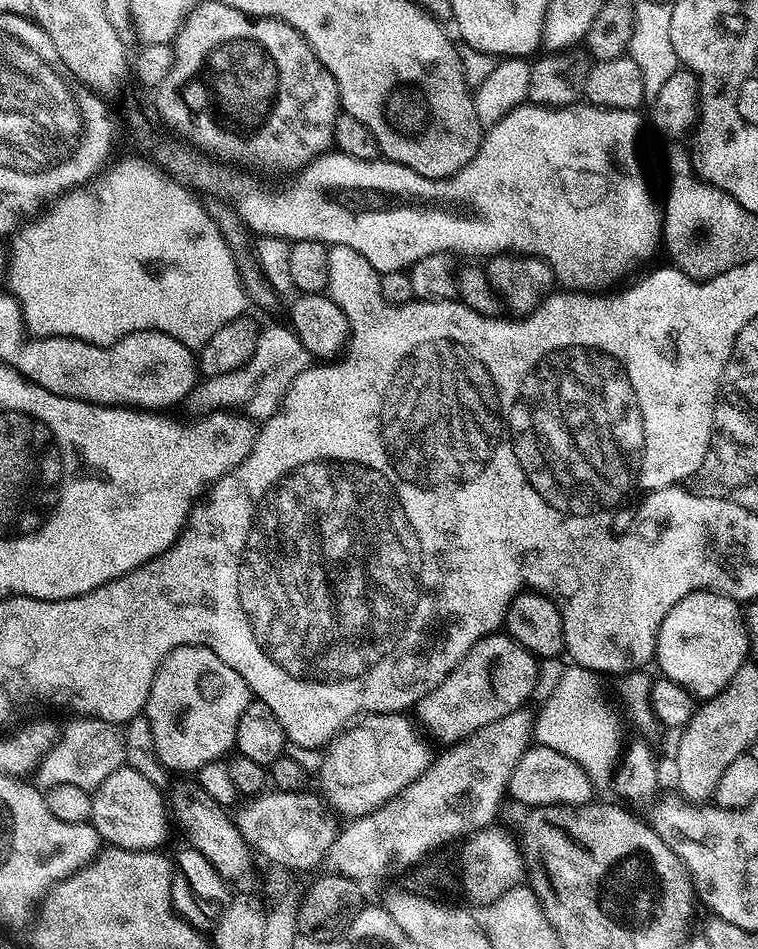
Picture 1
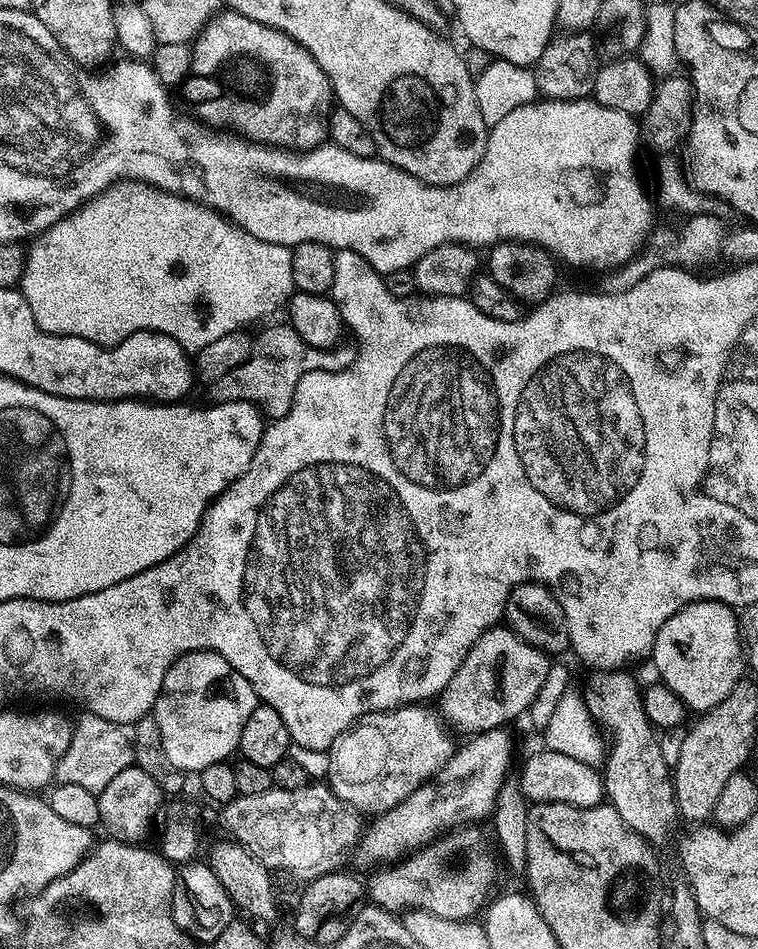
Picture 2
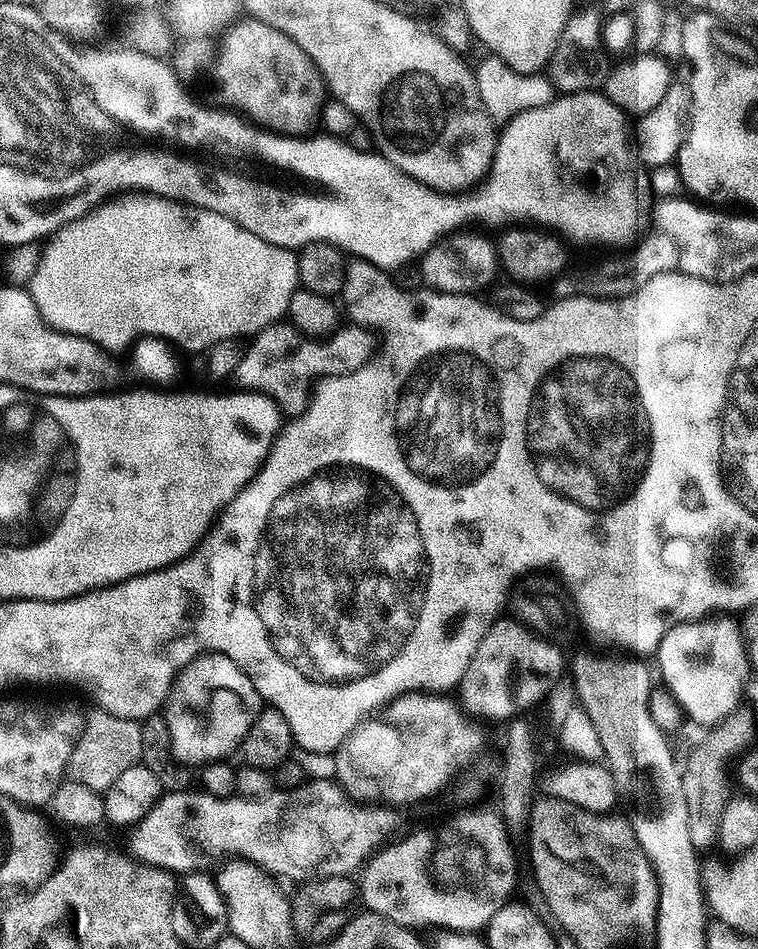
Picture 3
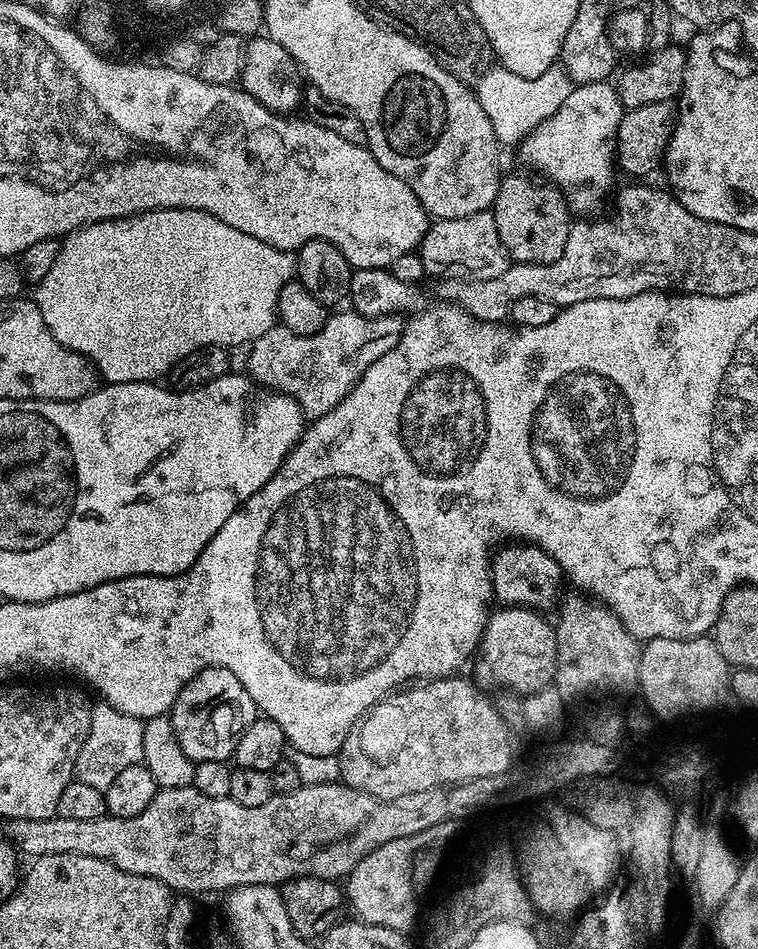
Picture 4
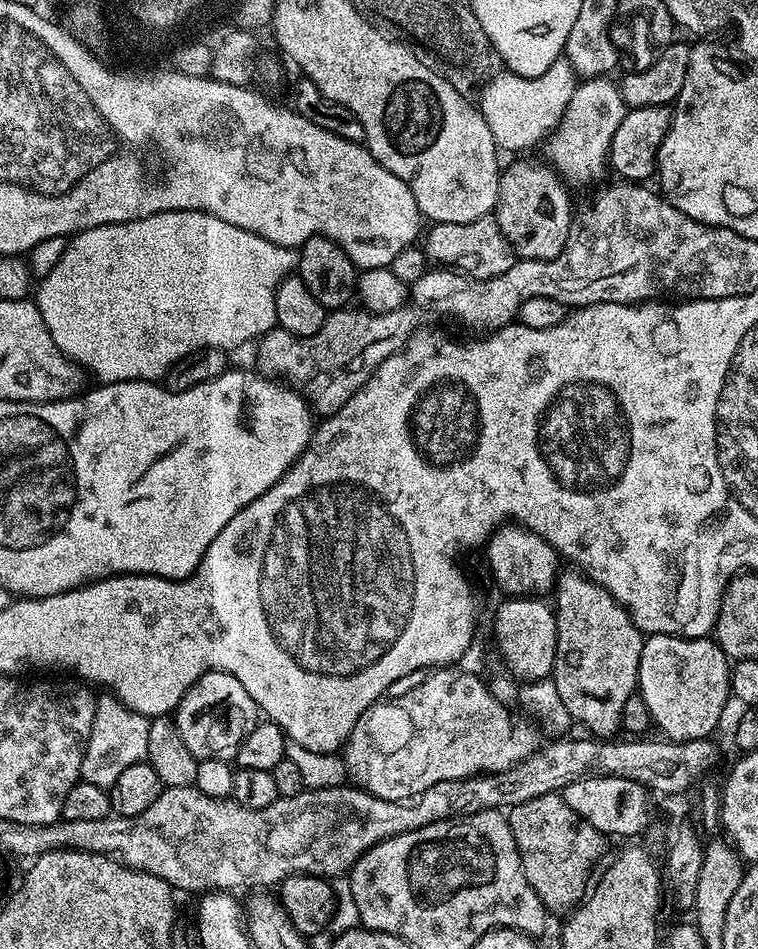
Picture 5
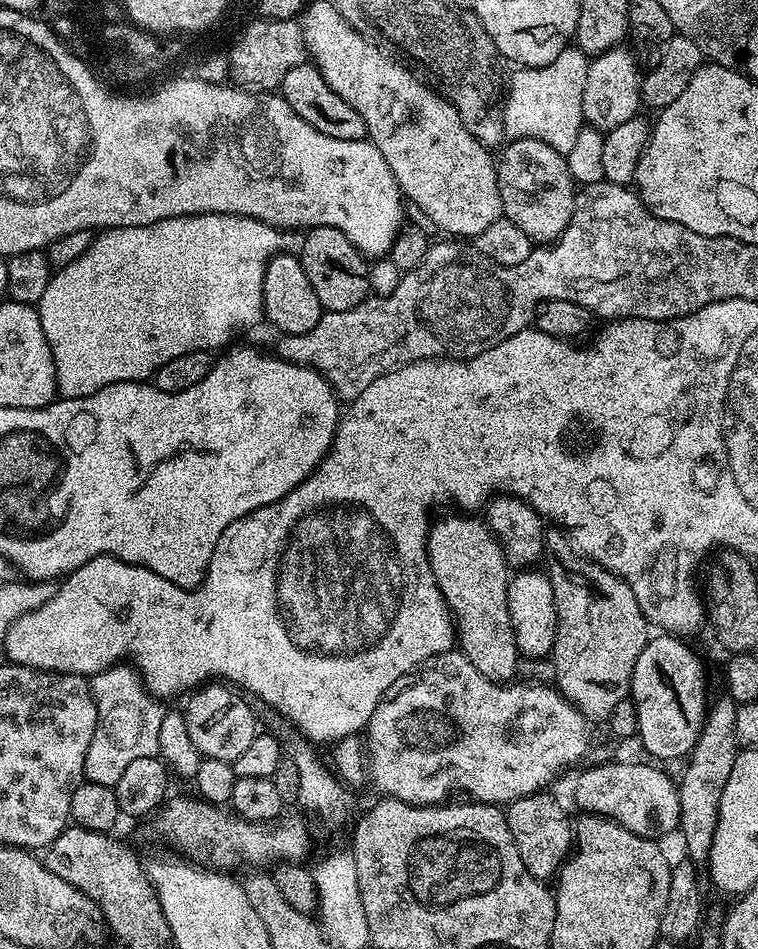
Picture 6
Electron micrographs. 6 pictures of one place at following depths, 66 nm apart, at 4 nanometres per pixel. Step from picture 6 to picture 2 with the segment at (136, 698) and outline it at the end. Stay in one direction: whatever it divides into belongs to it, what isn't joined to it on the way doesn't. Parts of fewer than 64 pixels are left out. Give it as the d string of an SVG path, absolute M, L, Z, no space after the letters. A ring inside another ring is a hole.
M85 711L84 717L75 721L70 738L70 746L66 746L66 754L56 767L55 779L59 783L82 786L83 789L99 794L122 770L133 767L136 762L134 754L135 727L122 722L110 722L106 718L98 718L98 714Z

